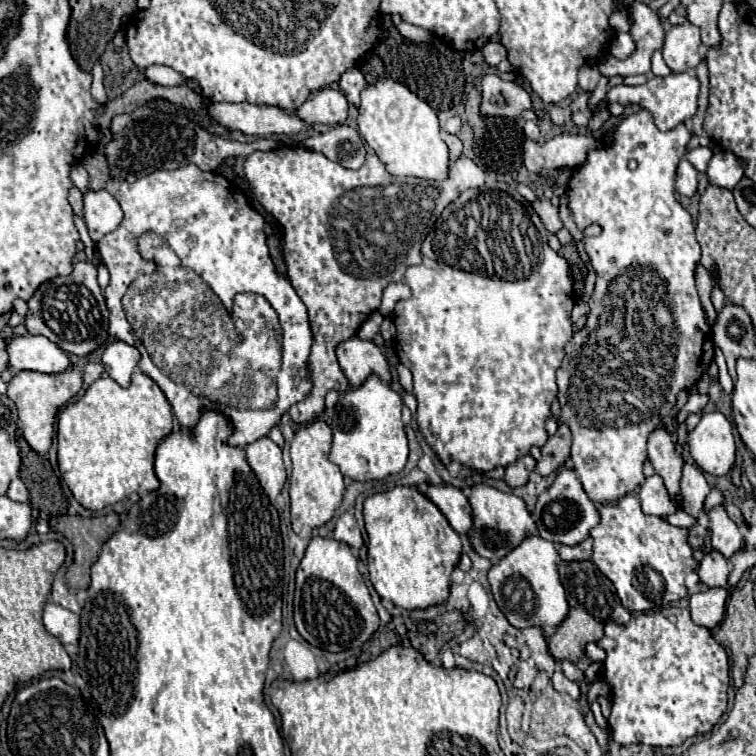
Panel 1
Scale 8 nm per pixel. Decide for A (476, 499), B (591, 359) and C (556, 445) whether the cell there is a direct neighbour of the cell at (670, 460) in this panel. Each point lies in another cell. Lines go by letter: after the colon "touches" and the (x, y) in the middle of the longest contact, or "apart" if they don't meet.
A: apart
B: touches (647, 441)
C: apart

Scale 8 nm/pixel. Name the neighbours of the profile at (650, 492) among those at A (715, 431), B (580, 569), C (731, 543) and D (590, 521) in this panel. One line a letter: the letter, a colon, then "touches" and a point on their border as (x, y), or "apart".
A: apart
B: apart
C: apart
D: apart

